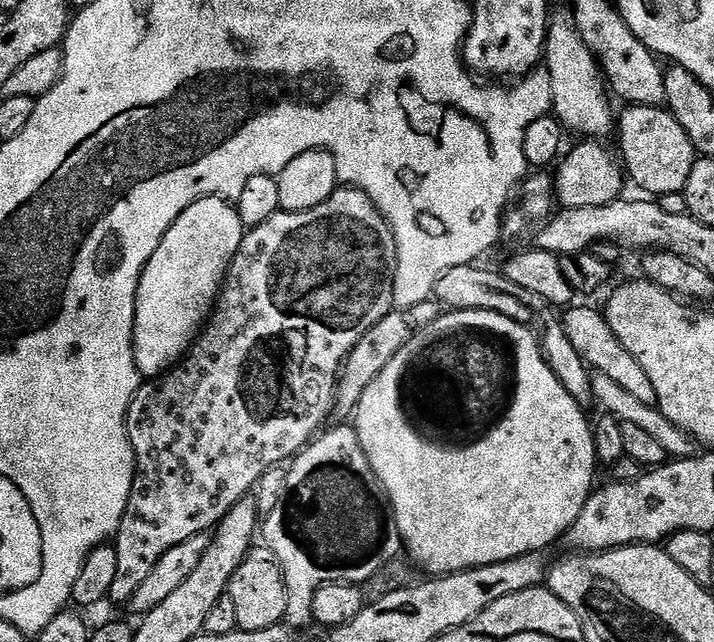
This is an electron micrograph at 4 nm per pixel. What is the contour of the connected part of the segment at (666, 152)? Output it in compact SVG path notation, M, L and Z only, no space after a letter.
M634 104L623 110L625 112L618 116L619 155L627 179L631 183L633 180L644 191L641 193L652 198L683 192L686 178L690 178L690 170L698 158L690 138L686 138L686 130L678 126L672 113L664 106L655 108Z

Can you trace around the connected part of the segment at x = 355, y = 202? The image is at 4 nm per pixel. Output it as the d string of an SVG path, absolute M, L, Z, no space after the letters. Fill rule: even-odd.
M337 187L336 192L330 194L330 198L322 202L322 206L314 206L314 210L301 212L281 210L266 218L262 226L245 231L238 246L238 254L232 259L232 265L229 266L228 274L224 278L220 298L200 335L197 336L196 343L188 349L187 356L175 368L159 378L141 383L128 407L128 437L136 459L136 477L132 483L126 514L114 537L114 547L118 554L118 574L114 574L114 586L110 586L110 597L113 601L117 600L120 606L127 605L134 590L138 590L146 574L150 574L150 570L158 566L158 558L162 558L166 550L174 550L178 542L186 542L186 538L194 538L194 534L211 533L220 520L226 518L226 514L230 514L235 504L249 499L262 474L266 474L272 468L281 467L285 462L295 458L329 423L328 415L331 417L336 407L337 373L343 369L344 361L352 352L352 348L358 346L364 335L374 326L378 326L378 322L382 322L382 318L386 318L386 314L394 310L394 278L397 262L394 233L374 206L372 199L357 188Z

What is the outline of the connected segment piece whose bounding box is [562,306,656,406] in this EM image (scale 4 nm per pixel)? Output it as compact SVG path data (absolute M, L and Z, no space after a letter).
M569 307L563 313L564 329L566 338L570 338L574 350L578 350L581 358L588 363L589 369L593 373L614 378L614 382L618 382L618 386L623 386L633 398L638 398L638 402L646 402L646 406L656 406L654 386L650 383L646 370L642 370L642 366L634 358L634 354L630 354L630 350L626 350L626 346L622 346L622 342L618 342L618 334L614 334L614 330L610 330L610 322L604 317L603 311L599 307L576 307Z

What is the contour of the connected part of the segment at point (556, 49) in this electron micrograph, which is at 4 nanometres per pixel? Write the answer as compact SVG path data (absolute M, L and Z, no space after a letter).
M553 11L548 25L548 41L544 47L544 60L546 70L550 74L550 94L552 95L552 112L557 120L564 125L569 133L577 132L580 138L605 138L604 136L613 135L614 132L614 112L608 105L610 92L606 87L606 81L600 71L600 66L596 62L596 56L586 46L579 28L576 26L575 15L571 11Z

